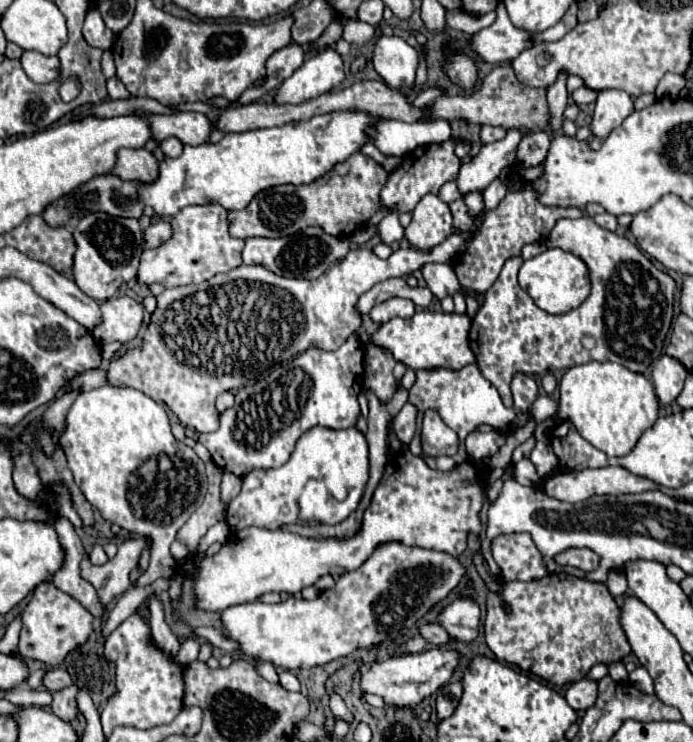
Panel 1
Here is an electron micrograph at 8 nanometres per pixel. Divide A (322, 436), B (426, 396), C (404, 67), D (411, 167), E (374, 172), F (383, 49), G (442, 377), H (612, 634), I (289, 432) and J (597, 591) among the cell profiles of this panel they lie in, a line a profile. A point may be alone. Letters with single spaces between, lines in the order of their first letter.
A
B G
C F
D
E
H J
I

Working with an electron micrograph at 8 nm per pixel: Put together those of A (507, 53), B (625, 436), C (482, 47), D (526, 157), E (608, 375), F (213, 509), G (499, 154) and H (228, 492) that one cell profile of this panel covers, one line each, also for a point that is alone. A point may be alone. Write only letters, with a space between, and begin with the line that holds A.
A C
B E
D
F
G
H

